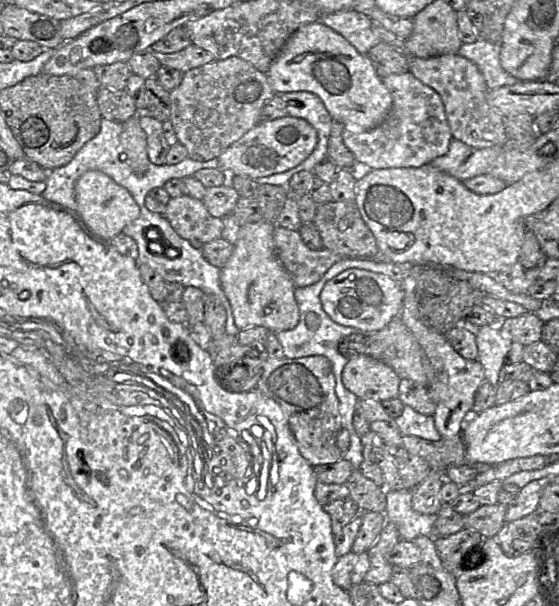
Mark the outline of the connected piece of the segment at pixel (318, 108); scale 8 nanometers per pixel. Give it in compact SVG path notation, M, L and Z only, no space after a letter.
M288 92L282 93L281 97L287 104L287 116L306 120L318 133L318 144L304 162L288 171L267 176L267 184L286 186L294 174L313 171L316 165L326 159L334 120L322 100L311 92Z

